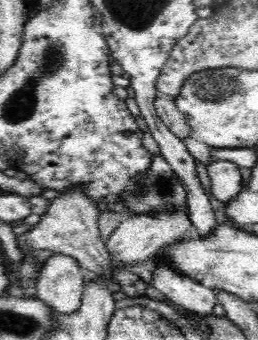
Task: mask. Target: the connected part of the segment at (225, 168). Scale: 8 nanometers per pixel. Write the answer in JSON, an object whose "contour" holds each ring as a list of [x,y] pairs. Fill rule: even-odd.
{"contour":[[[217,159],[206,168],[211,180],[211,194],[217,200],[226,202],[242,189],[242,176],[236,163]]]}

